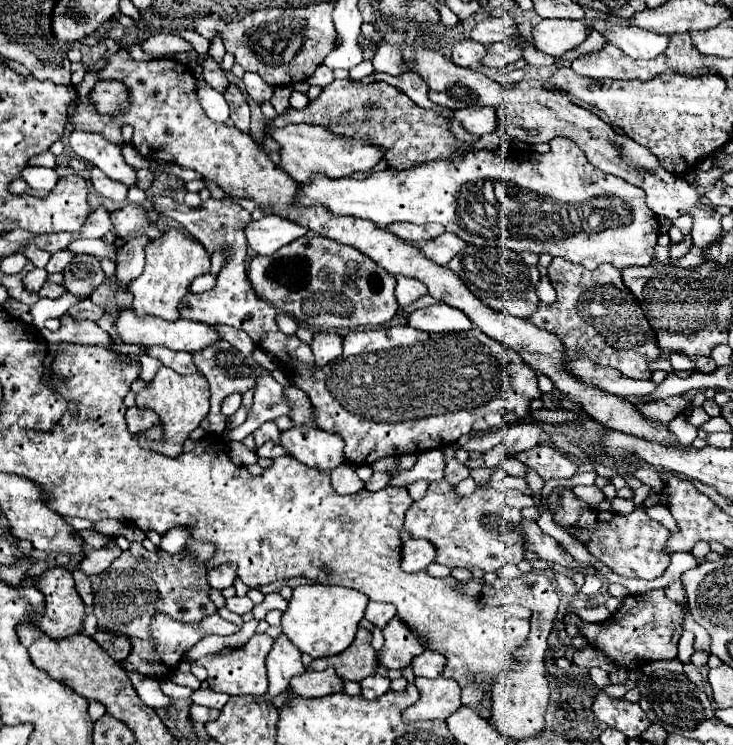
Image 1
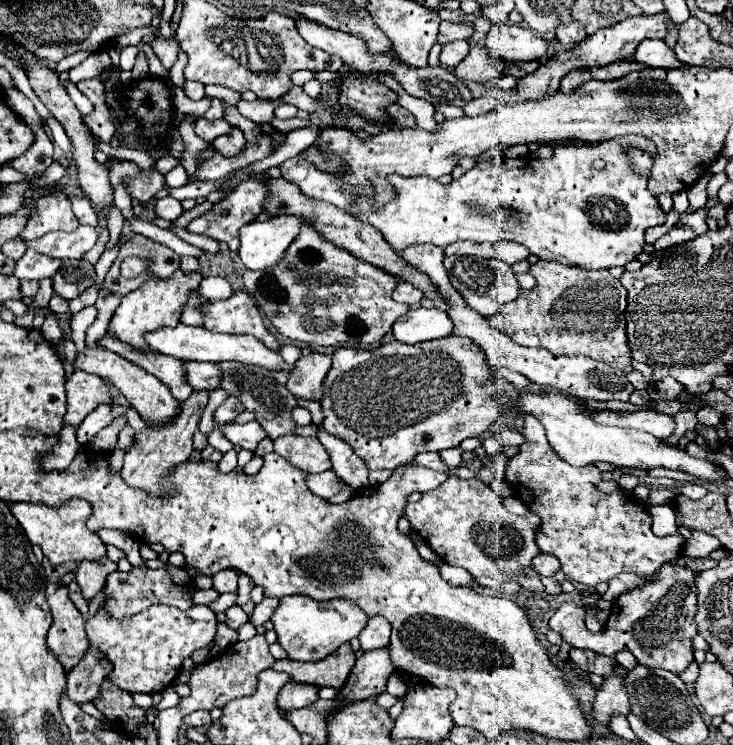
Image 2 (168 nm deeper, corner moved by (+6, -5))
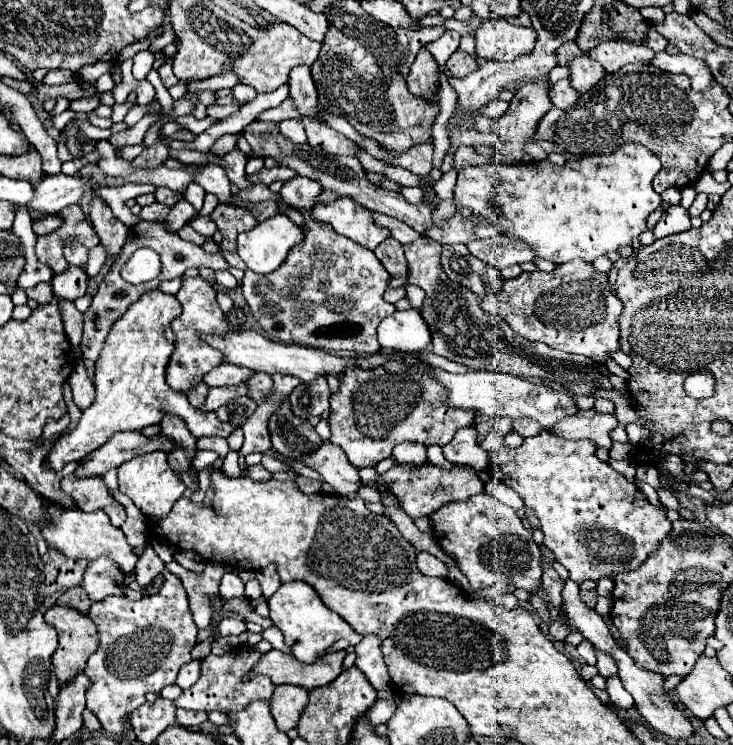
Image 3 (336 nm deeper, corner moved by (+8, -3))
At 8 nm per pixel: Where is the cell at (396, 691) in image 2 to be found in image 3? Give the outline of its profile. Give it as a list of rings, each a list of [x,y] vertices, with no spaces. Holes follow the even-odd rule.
[[[365,636],[357,646],[355,646],[355,666],[367,676],[371,686],[375,690],[391,690],[387,666],[383,666],[383,654],[379,650],[379,638],[375,636]]]

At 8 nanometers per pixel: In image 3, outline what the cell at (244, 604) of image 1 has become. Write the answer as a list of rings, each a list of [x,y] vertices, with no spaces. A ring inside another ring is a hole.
[[[225,618],[219,624],[219,636],[239,636],[245,630],[247,630],[245,622],[237,620],[237,618]]]

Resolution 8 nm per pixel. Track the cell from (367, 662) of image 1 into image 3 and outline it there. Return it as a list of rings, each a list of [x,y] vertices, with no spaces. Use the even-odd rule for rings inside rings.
[[[271,650],[261,656],[261,660],[251,668],[249,676],[263,674],[267,676],[275,686],[277,684],[293,684],[301,686],[305,690],[313,690],[317,686],[325,686],[333,682],[341,674],[341,664],[345,658],[345,650],[331,652],[313,664],[299,662],[293,654],[285,654],[279,650]]]

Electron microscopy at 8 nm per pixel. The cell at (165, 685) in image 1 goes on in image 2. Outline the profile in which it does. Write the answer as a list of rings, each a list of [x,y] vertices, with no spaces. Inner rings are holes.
[[[193,712],[193,714],[187,714],[187,716],[183,718],[183,722],[185,722],[187,726],[193,726],[193,728],[207,728],[213,720],[211,720],[209,712]]]

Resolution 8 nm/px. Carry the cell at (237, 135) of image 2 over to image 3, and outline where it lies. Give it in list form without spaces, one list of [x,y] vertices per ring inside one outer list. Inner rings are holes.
[[[239,148],[231,150],[229,154],[225,154],[223,158],[217,158],[215,154],[203,154],[201,156],[203,162],[213,162],[213,164],[219,164],[225,168],[227,172],[227,178],[237,186],[237,188],[249,188],[251,182],[245,178],[245,164],[247,164],[247,158],[241,154]]]

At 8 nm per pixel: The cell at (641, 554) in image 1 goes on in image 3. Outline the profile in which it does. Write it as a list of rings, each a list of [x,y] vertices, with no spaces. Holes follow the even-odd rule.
[[[543,430],[533,438],[525,438],[517,448],[501,444],[489,454],[489,466],[491,476],[495,474],[497,480],[511,486],[521,496],[525,506],[535,510],[545,534],[543,544],[553,552],[555,560],[569,570],[569,578],[579,584],[583,580],[597,582],[603,576],[639,568],[647,554],[651,554],[651,550],[655,550],[655,546],[659,546],[659,542],[671,532],[671,522],[667,520],[665,512],[655,508],[633,482],[617,474],[607,462],[599,460],[595,456],[593,442],[571,442]]]

